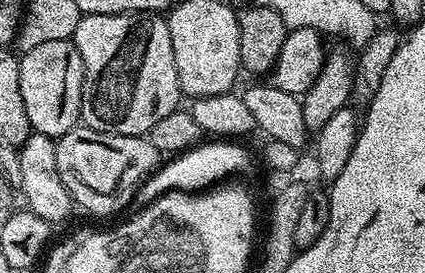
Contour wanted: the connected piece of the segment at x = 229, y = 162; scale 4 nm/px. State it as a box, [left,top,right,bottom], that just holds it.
[127,140,252,215]

